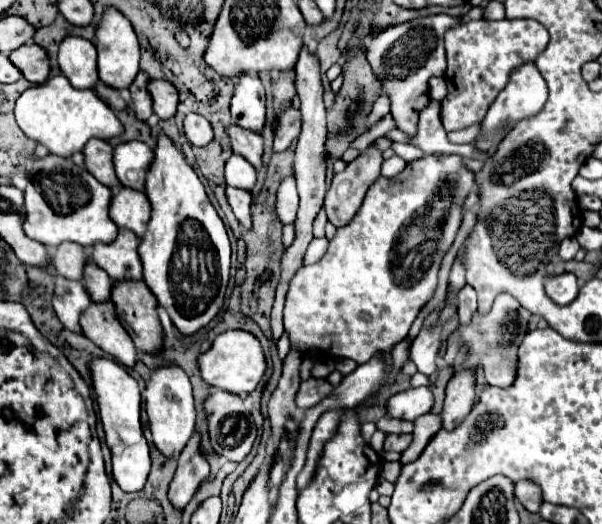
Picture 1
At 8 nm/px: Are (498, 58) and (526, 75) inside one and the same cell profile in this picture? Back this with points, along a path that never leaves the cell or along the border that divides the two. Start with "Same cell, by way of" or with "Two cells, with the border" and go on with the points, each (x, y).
Two cells, with the border (482, 122), (491, 104), (497, 98), (498, 93), (507, 85), (510, 73), (515, 68), (521, 67), (521, 64), (535, 63)

